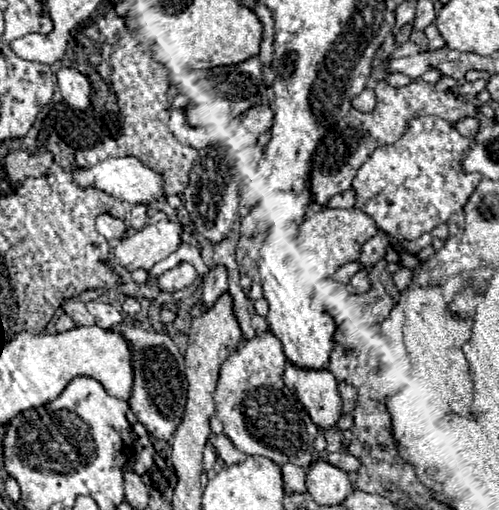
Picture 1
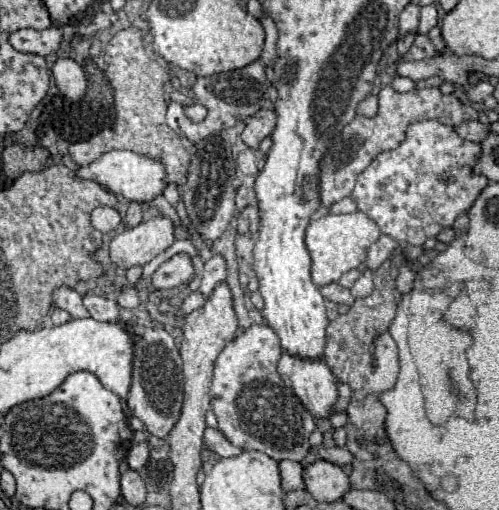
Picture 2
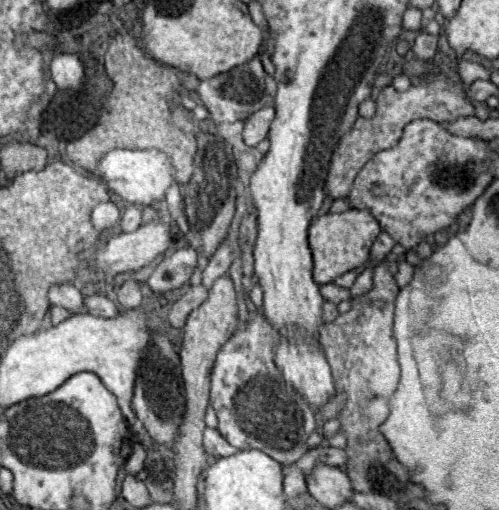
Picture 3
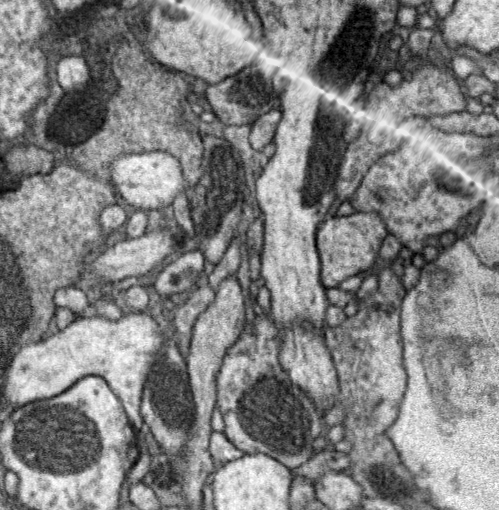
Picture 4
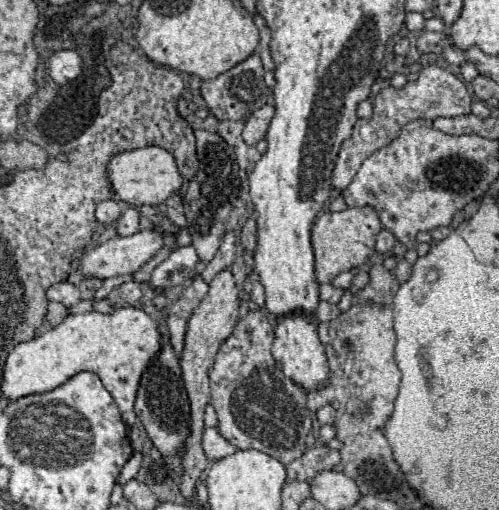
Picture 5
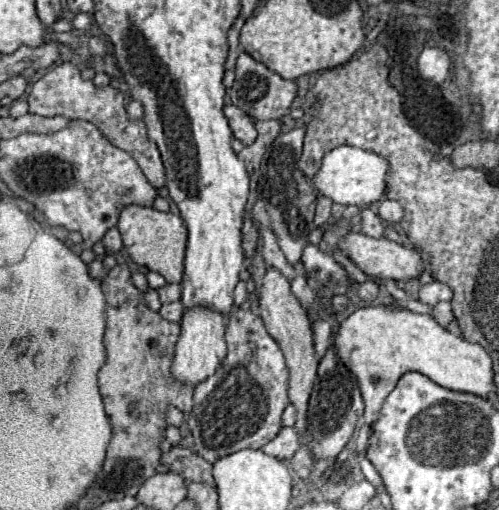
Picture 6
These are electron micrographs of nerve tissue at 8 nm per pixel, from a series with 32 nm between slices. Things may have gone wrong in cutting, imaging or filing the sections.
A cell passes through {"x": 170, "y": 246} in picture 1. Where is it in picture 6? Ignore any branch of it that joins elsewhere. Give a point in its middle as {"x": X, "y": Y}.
{"x": 383, "y": 259}

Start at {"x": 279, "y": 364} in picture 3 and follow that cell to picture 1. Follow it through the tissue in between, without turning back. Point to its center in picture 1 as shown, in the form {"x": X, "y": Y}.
{"x": 319, "y": 393}

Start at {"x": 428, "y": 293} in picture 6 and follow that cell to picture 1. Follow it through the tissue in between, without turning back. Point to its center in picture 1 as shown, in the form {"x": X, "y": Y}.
{"x": 76, "y": 309}

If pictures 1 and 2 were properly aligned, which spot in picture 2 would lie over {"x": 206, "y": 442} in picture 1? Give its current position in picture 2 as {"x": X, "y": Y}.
{"x": 202, "y": 436}

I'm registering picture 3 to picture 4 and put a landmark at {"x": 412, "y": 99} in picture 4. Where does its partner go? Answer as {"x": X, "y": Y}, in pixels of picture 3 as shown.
{"x": 419, "y": 103}

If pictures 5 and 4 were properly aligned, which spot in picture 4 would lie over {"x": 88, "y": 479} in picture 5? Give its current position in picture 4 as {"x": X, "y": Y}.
{"x": 95, "y": 483}

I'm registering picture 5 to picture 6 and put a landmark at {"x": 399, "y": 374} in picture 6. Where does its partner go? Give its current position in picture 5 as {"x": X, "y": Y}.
{"x": 99, "y": 374}

